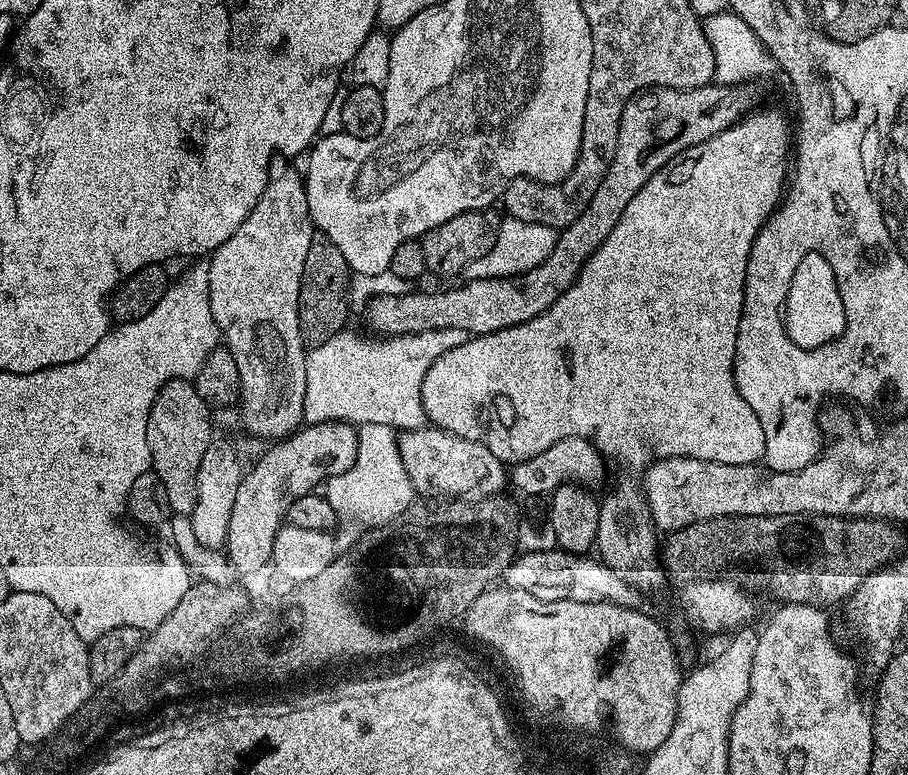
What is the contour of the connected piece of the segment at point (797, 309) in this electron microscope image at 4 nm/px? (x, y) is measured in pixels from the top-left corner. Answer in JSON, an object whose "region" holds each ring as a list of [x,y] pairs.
{"region":[[[806,254],[806,258],[802,258],[802,262],[796,267],[792,281],[788,283],[788,295],[784,297],[782,315],[784,331],[799,348],[817,348],[840,337],[844,297],[840,295],[830,262],[826,262],[822,254]]]}

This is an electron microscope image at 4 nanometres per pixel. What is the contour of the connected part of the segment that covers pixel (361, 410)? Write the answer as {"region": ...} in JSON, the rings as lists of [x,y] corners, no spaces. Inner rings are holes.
{"region":[[[458,328],[454,334],[438,336],[403,336],[372,338],[366,340],[351,330],[339,332],[322,344],[311,347],[306,354],[306,396],[303,399],[304,421],[307,425],[343,422],[356,426],[366,423],[388,425],[395,430],[414,430],[414,424],[426,422],[421,404],[421,384],[426,370],[446,350],[461,345],[468,336],[460,336]]]}

